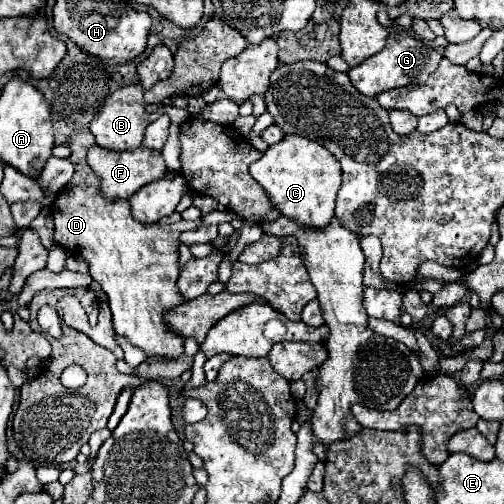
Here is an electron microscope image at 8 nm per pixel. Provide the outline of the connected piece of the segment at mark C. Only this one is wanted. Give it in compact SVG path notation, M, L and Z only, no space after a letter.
M284 136L280 144L270 146L264 156L250 164L252 178L264 188L272 206L286 218L304 228L324 228L334 218L334 202L342 184L338 160L318 142L300 136Z

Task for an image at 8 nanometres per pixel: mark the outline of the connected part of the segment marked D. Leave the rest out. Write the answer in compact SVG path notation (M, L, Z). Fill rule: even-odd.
M82 130L78 134L74 134L72 140L68 142L68 146L72 148L72 156L68 160L76 166L76 174L74 174L72 182L62 188L54 206L50 208L50 214L54 218L54 242L60 244L62 248L70 250L72 256L80 256L90 264L92 278L102 284L102 288L108 296L108 304L110 304L110 310L112 310L112 320L114 320L116 334L124 336L132 346L138 346L140 350L144 350L146 356L166 358L166 360L180 358L184 354L184 338L180 334L176 334L164 322L166 312L170 312L172 308L186 302L184 296L176 288L176 280L178 280L178 272L180 272L180 266L178 266L178 256L180 256L178 254L178 236L180 236L182 230L192 230L201 223L220 224L241 218L229 210L215 210L206 214L205 217L202 216L200 220L180 220L178 224L170 224L170 226L158 226L158 224L152 226L152 224L136 222L130 214L130 204L126 200L106 202L104 196L100 196L96 174L92 172L92 168L88 168L88 162L86 162L86 152L94 144L96 142L94 142L94 136L92 136L90 130Z

